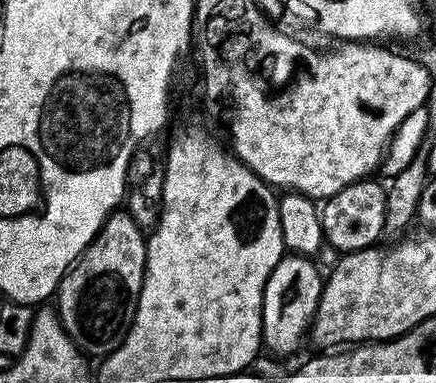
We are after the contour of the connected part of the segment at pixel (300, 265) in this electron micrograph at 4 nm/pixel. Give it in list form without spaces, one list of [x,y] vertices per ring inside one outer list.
[[[287,253],[276,268],[272,268],[272,276],[268,276],[268,284],[262,290],[262,341],[267,351],[270,349],[274,354],[290,354],[301,344],[302,337],[307,337],[322,295],[323,281],[323,271],[309,257],[300,254]]]

